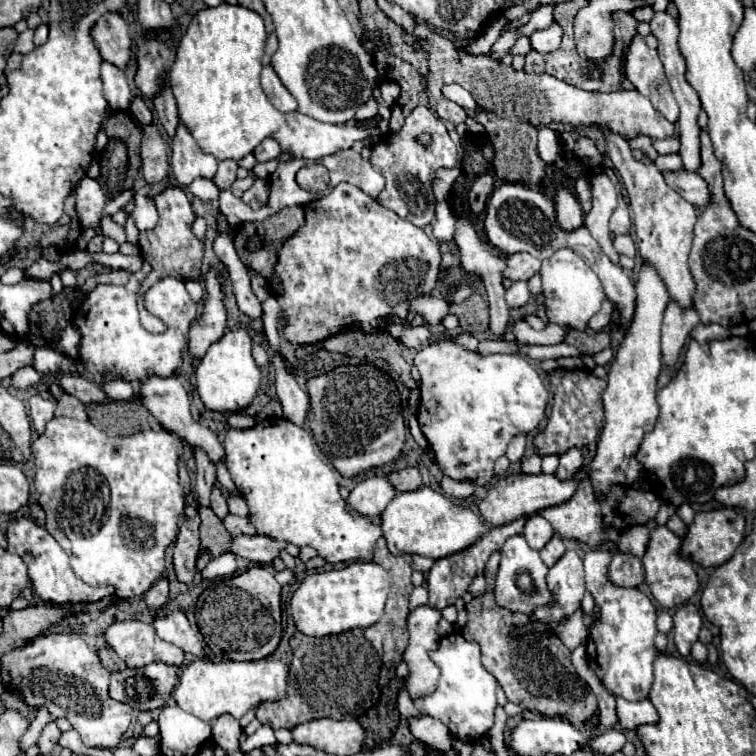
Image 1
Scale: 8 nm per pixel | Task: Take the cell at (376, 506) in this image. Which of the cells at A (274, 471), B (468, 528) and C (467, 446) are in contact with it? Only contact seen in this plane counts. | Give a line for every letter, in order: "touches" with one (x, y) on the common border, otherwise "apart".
A: touches (355, 510)
B: touches (388, 504)
C: apart

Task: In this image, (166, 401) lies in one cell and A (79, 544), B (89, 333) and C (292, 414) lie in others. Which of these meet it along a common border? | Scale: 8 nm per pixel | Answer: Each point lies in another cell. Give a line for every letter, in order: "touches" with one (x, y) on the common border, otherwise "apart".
A: touches (177, 434)
B: touches (158, 375)
C: apart

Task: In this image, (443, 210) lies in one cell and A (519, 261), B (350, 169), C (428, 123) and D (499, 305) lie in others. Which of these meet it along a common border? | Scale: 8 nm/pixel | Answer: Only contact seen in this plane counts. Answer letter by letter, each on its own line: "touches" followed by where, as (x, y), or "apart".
A: apart
B: apart
C: touches (434, 214)
D: touches (454, 227)

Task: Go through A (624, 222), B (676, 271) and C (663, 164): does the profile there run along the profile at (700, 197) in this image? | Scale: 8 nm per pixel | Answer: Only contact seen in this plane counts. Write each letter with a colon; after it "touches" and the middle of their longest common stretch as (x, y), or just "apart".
A: apart
B: touches (676, 191)
C: touches (672, 170)

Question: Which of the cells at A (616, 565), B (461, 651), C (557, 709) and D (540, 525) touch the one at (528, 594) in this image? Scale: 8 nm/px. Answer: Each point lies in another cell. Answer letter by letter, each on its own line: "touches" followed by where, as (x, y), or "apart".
A: apart
B: apart
C: touches (494, 596)
D: touches (528, 544)

